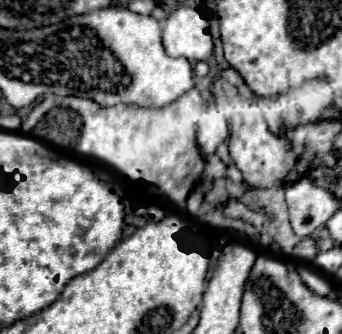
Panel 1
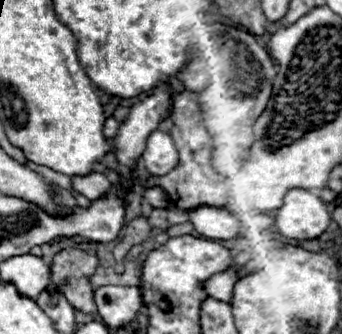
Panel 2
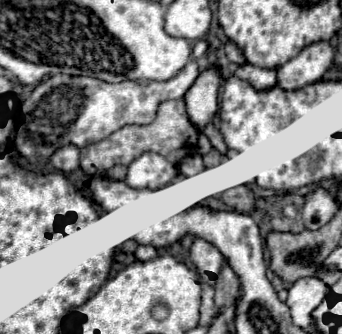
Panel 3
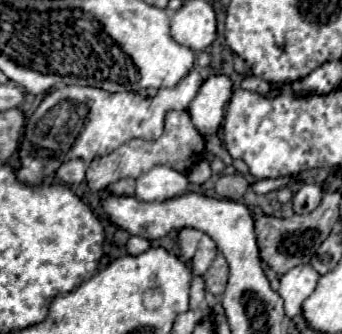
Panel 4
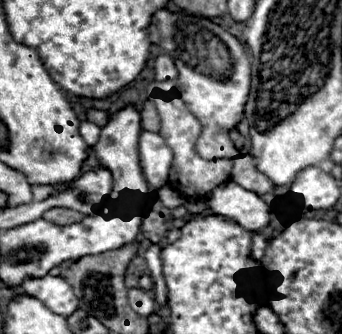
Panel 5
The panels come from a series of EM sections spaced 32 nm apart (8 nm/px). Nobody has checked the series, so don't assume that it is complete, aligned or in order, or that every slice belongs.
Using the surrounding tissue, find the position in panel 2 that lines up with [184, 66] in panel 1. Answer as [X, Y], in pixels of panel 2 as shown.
[270, 206]

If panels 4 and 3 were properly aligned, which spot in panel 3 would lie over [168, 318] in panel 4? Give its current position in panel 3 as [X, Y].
[176, 331]

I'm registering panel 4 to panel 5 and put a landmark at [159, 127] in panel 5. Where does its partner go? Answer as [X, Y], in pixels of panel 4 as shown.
[131, 178]

